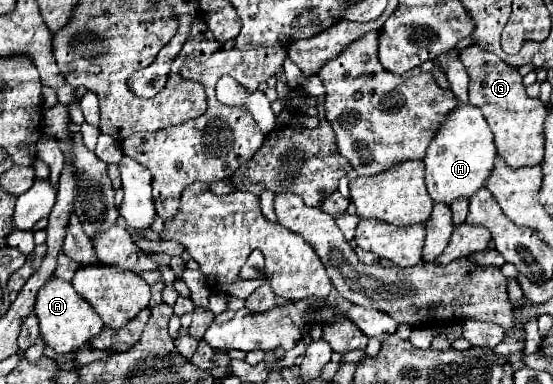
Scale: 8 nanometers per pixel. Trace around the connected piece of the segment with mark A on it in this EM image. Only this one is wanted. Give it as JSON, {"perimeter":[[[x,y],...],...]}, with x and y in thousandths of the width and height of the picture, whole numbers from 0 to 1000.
{"perimeter":[[[103,721],[89,727],[89,737],[81,737],[81,747],[67,763],[63,820],[71,831],[74,872],[78,872],[81,893],[99,919],[143,914],[186,857],[186,841],[183,841],[183,826],[175,820],[175,810],[168,810],[168,799],[161,799],[161,789],[154,789],[154,779],[146,779],[146,768],[136,763],[136,753],[125,732],[114,732]]]}

